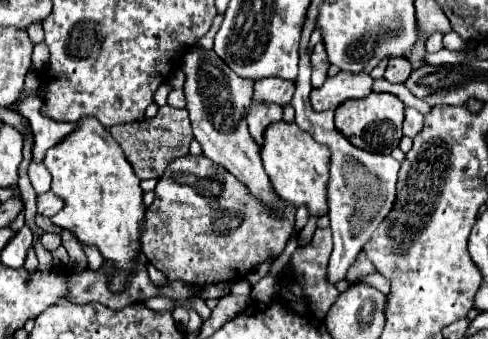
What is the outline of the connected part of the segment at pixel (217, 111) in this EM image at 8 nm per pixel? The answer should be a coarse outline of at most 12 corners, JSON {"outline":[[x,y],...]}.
{"outline":[[214,52],[184,56],[202,154],[240,178],[272,218],[282,200],[246,114],[254,82]]}

